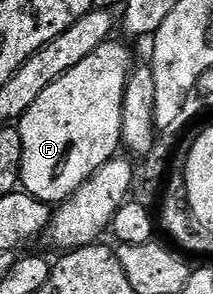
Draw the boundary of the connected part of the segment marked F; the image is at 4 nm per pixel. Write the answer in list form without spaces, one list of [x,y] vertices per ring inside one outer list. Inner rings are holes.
[[[117,40],[106,42],[92,56],[80,60],[72,72],[64,72],[56,84],[44,88],[36,104],[24,112],[17,123],[22,141],[22,177],[20,186],[25,193],[47,204],[61,204],[71,198],[101,166],[119,153],[122,146],[122,105],[124,88],[130,79],[130,50]]]

